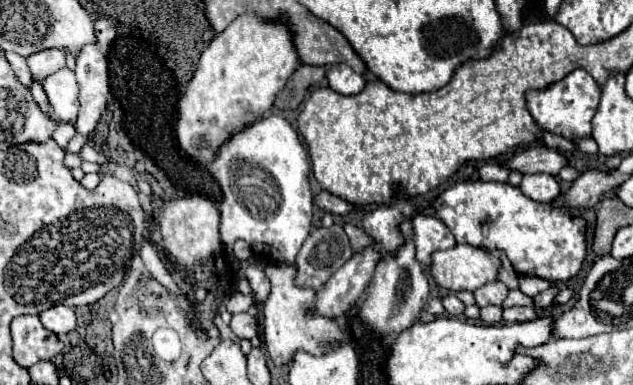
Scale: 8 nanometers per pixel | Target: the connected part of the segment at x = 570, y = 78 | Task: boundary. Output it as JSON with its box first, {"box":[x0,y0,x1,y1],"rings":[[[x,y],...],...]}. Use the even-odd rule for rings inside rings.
{"box":[527,68,601,138],"rings":[[[579,68],[541,92],[535,92],[535,90],[529,92],[527,108],[543,130],[565,136],[565,138],[577,138],[577,136],[591,134],[591,118],[599,106],[599,96],[601,96],[601,88],[585,70]]]}

